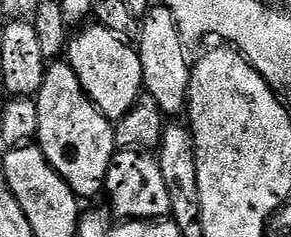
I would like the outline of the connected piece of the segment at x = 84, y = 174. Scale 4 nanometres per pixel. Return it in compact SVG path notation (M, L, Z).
M105 115L101 118L39 118L36 140L51 168L68 183L78 199L84 200L87 194L96 197L108 181L109 168L118 149L115 131L115 125Z

